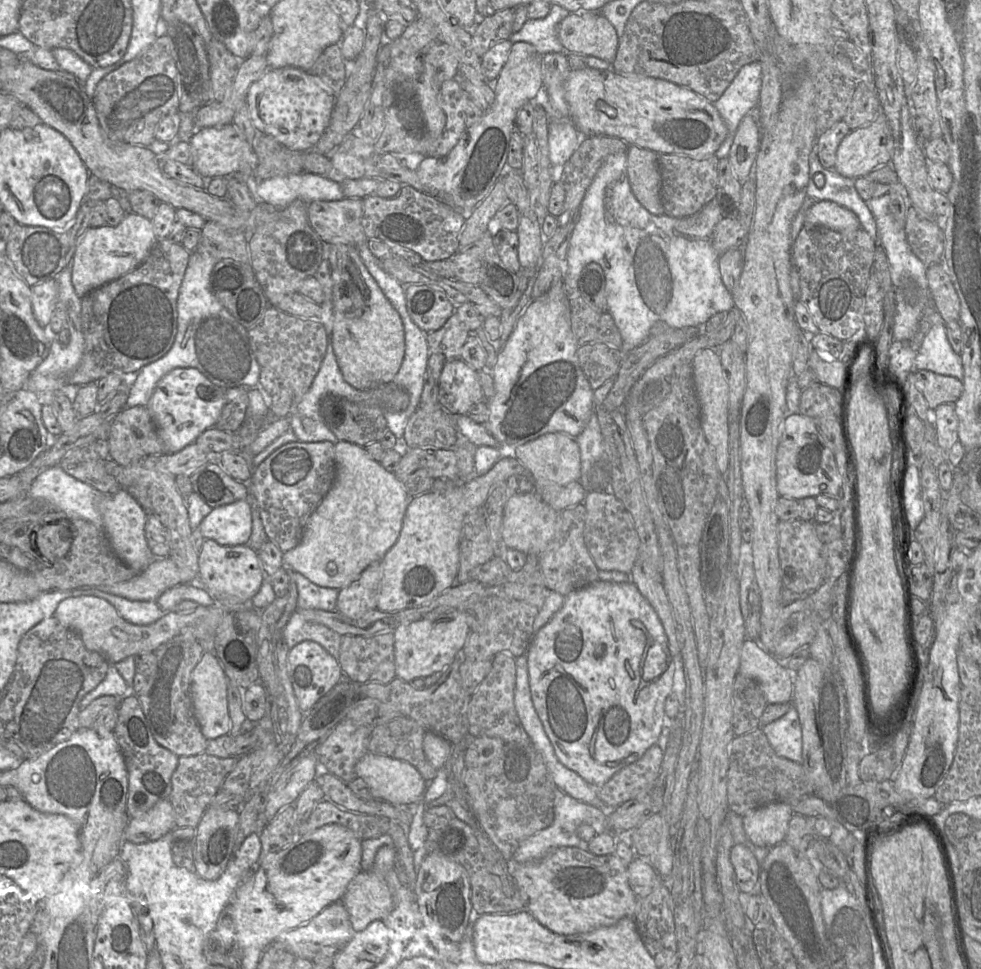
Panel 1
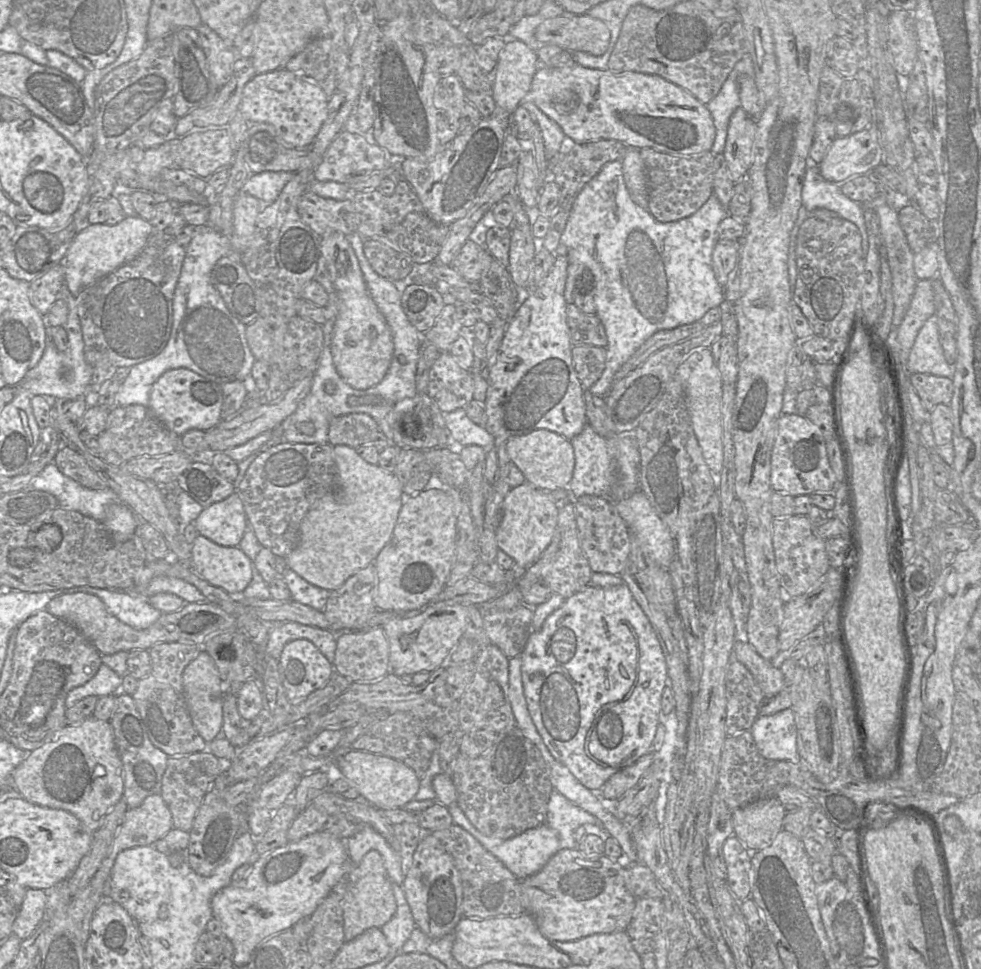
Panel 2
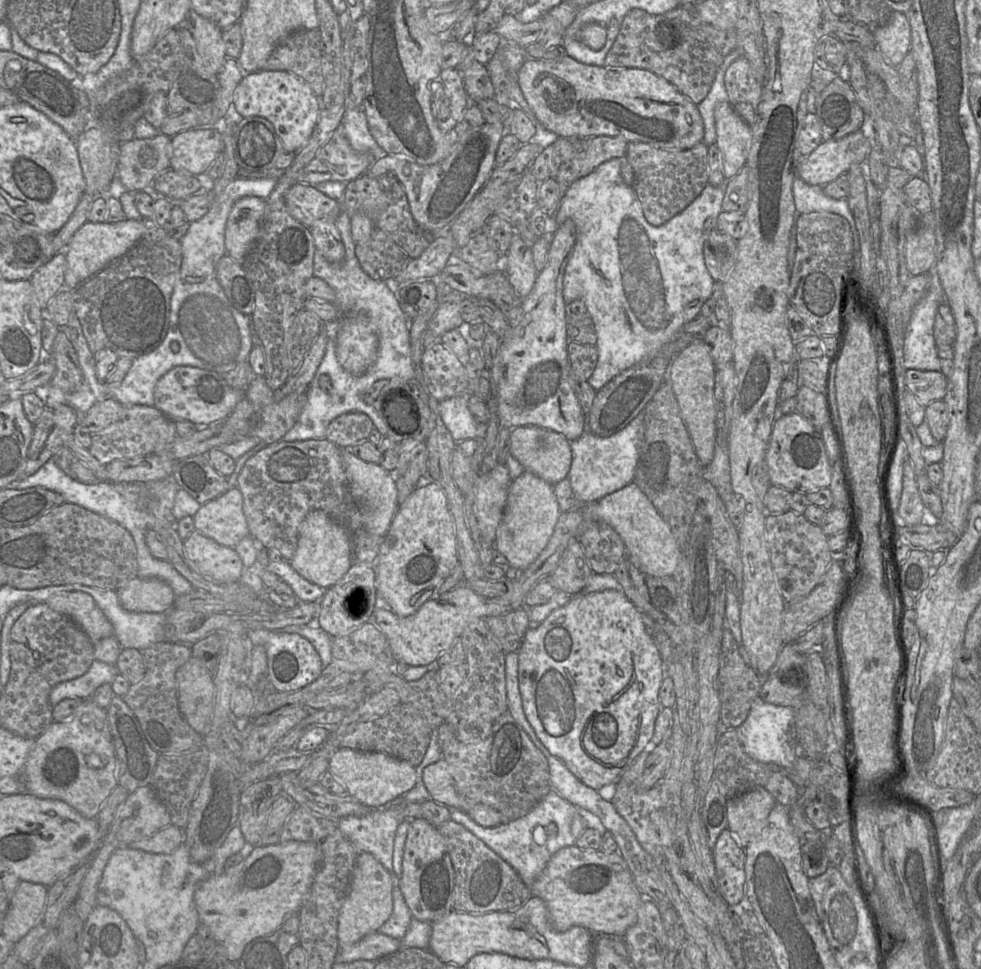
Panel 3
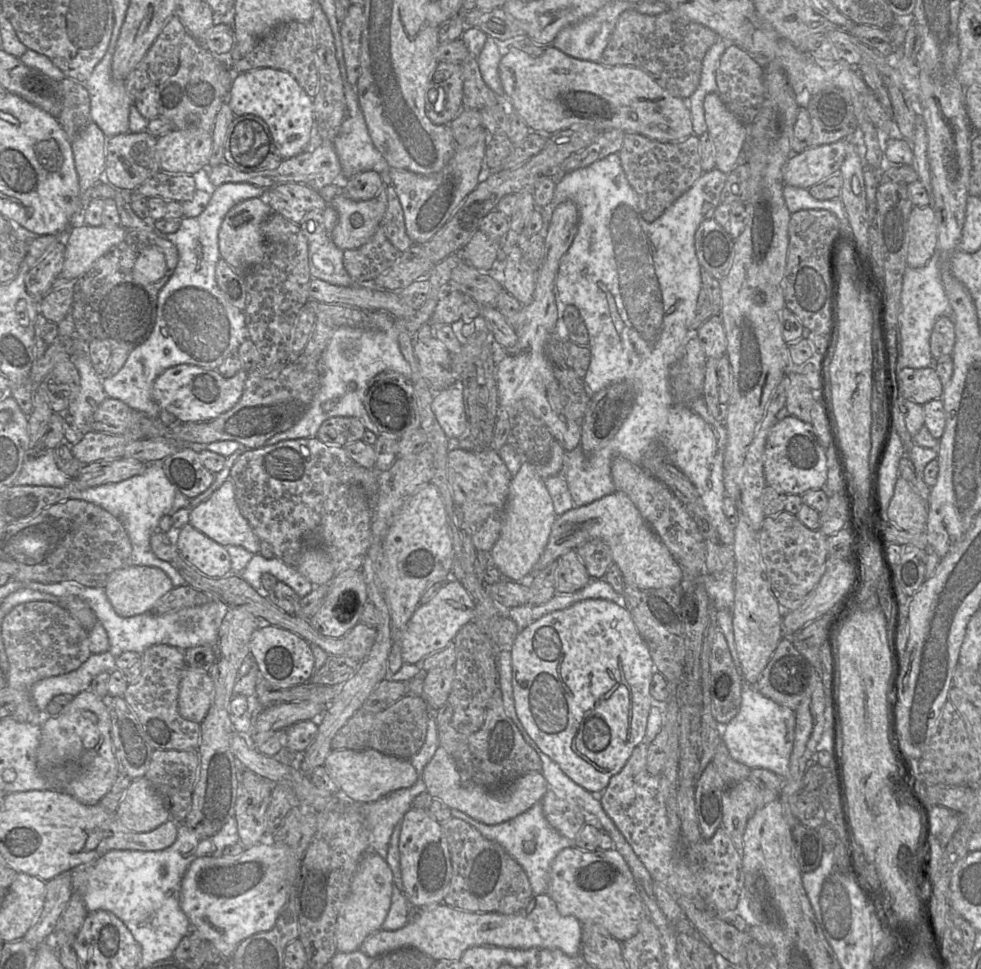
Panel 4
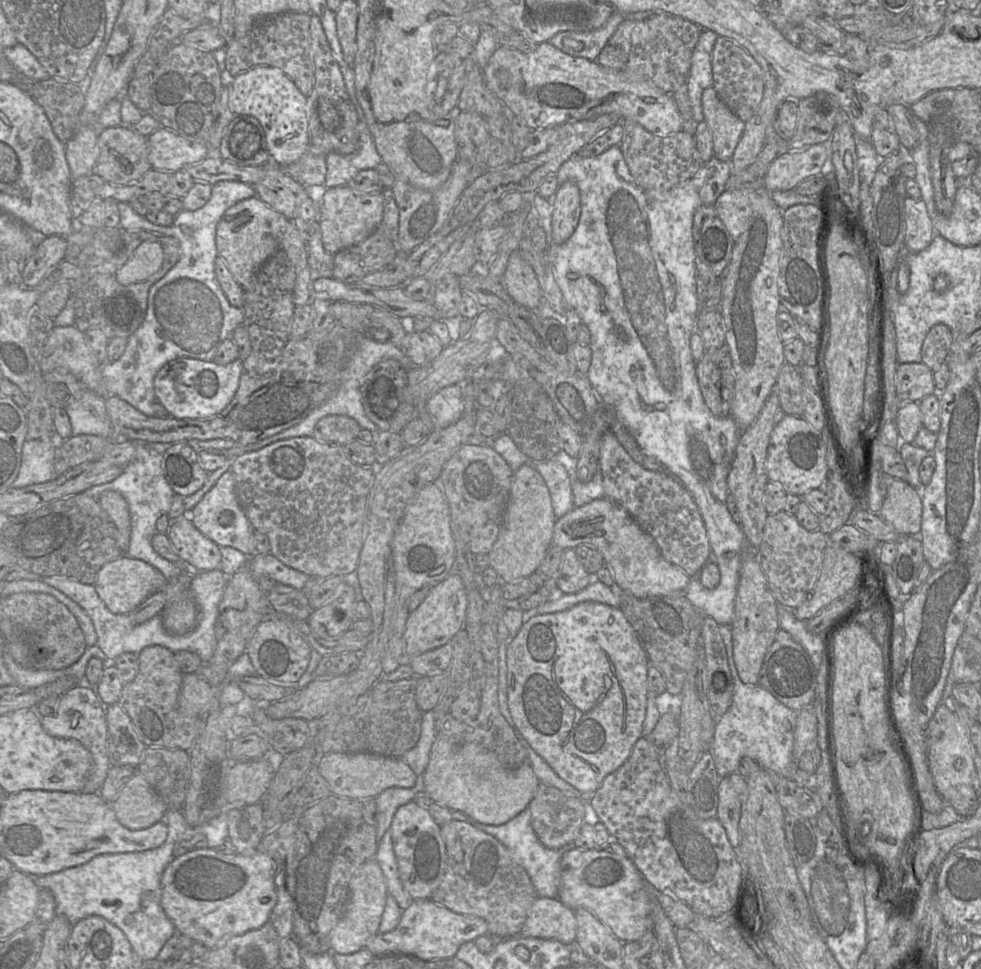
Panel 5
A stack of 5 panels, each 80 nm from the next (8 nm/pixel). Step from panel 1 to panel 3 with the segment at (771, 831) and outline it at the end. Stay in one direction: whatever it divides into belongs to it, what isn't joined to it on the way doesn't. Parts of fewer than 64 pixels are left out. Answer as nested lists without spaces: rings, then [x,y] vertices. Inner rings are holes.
[[[756,787],[727,800],[728,829],[736,836],[741,847],[745,849],[748,843],[760,833],[776,803],[776,799],[764,787]]]

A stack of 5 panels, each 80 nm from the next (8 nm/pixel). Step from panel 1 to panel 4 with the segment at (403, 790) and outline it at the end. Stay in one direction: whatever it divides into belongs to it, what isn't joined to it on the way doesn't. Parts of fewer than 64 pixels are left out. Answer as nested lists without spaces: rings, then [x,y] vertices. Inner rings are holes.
[[[374,749],[332,750],[323,767],[339,787],[343,797],[354,803],[375,802],[394,790],[410,788],[417,781],[416,770],[409,760],[389,756]]]

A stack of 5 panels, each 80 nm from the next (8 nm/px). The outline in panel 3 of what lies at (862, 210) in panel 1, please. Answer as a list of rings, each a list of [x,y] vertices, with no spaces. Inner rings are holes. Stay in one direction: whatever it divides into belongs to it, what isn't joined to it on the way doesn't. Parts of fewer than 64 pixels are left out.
[[[795,177],[792,190],[796,212],[830,212],[847,220],[853,236],[854,258],[860,258],[859,236],[847,200],[830,198],[823,193],[822,186],[809,185],[799,177]]]

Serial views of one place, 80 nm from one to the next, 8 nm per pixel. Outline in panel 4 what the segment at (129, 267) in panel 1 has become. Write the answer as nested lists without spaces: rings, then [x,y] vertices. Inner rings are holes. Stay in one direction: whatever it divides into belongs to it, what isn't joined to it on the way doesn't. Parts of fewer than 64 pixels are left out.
[[[79,223],[65,236],[65,261],[59,277],[75,281],[101,256],[119,245],[127,230],[116,227],[92,227]]]

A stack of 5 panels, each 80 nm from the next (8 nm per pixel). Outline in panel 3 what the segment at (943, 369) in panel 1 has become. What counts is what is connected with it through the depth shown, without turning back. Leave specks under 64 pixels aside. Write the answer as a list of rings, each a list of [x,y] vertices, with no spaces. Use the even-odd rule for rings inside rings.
[[[935,266],[929,272],[929,287],[915,306],[905,330],[903,363],[906,369],[940,371],[938,348],[933,334],[937,308],[946,302]]]

